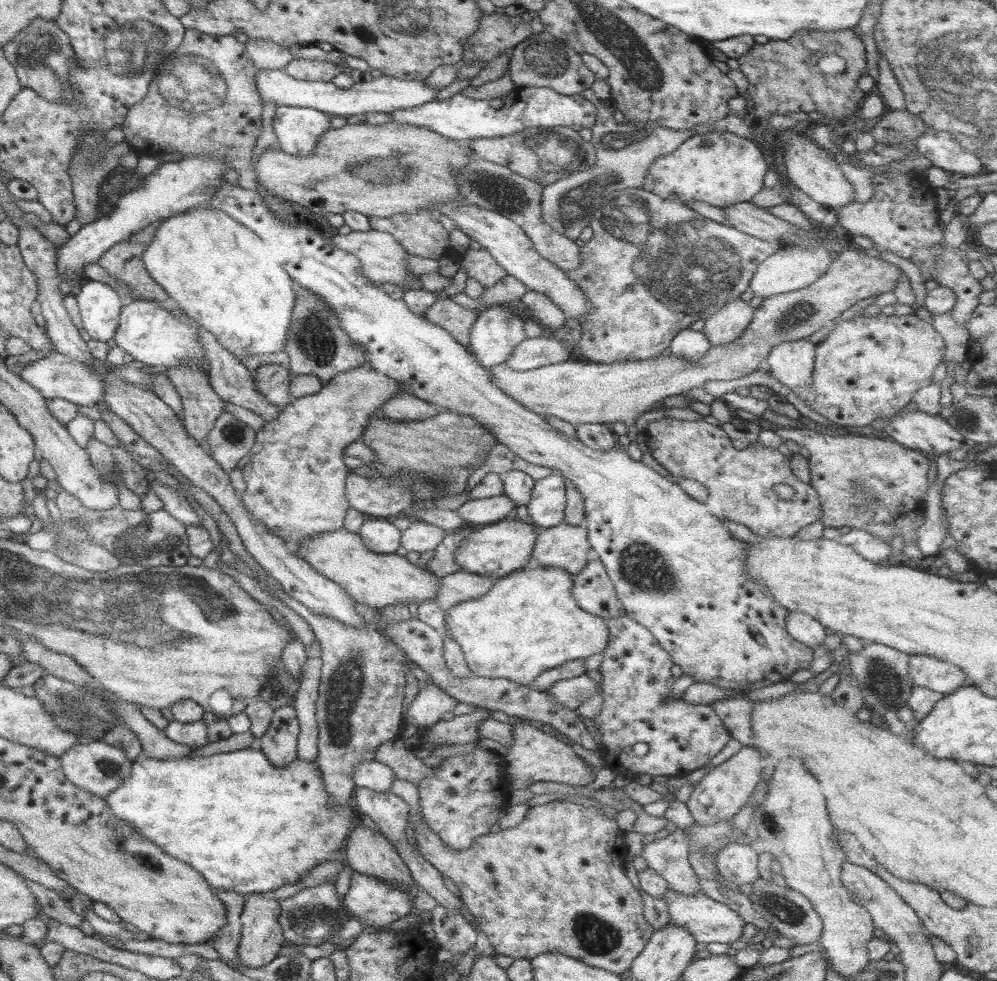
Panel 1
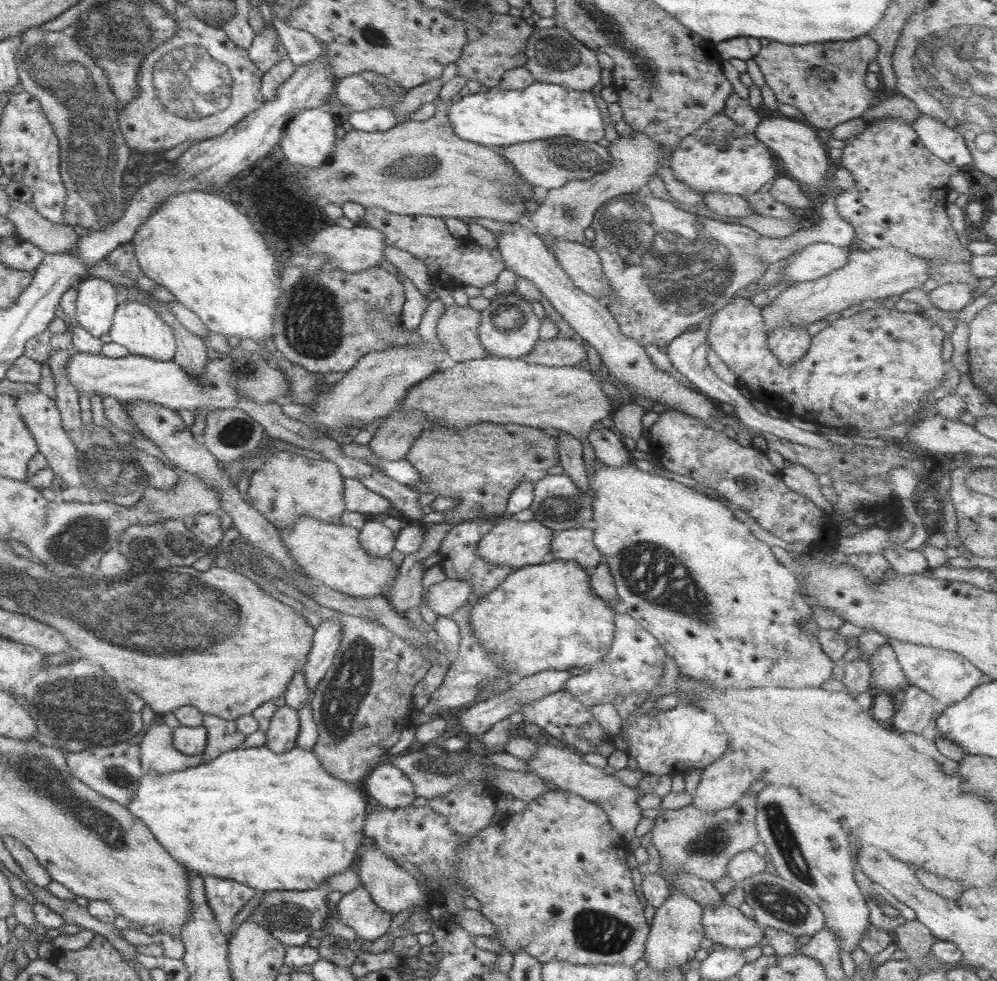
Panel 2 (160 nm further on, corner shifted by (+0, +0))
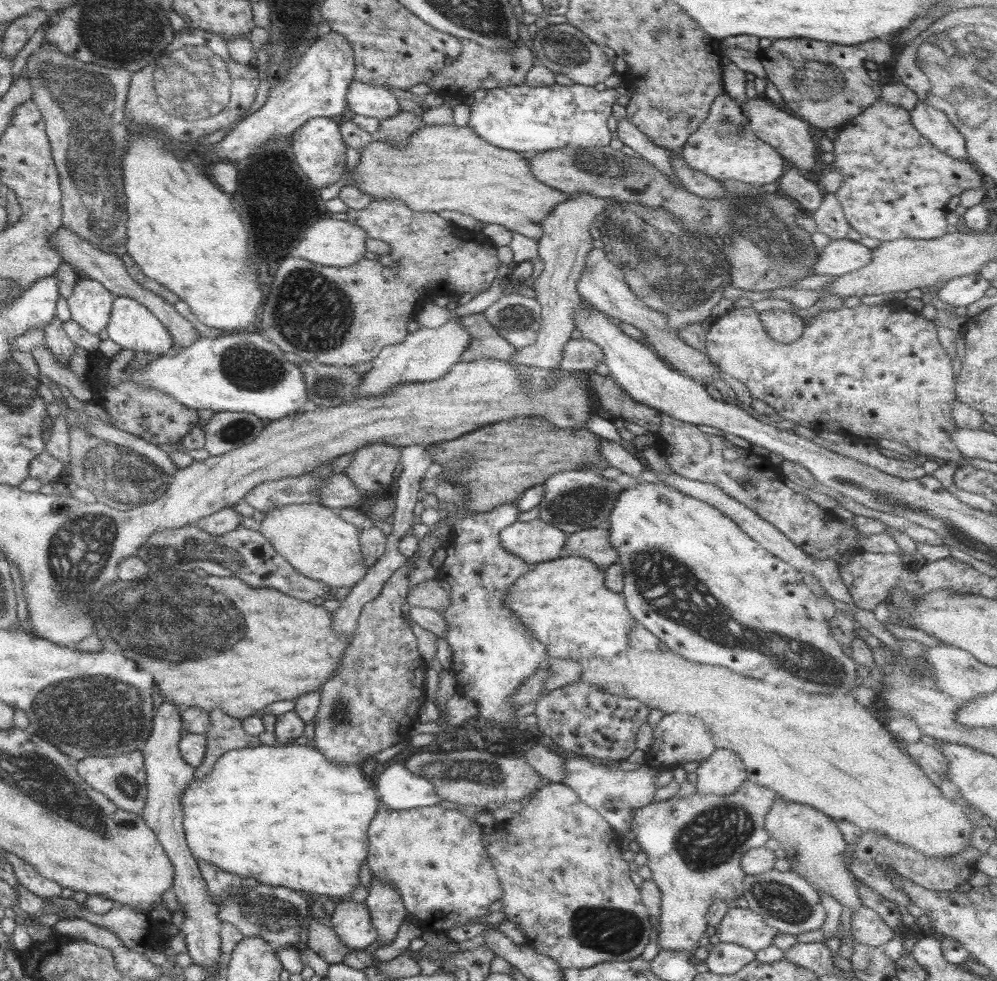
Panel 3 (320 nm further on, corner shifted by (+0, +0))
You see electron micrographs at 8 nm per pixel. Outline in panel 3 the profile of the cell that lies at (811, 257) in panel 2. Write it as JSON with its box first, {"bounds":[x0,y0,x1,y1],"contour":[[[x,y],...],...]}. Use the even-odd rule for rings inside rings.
{"bounds":[811,239,871,277],"contour":[[[851,239],[830,241],[820,251],[811,274],[837,277],[862,269],[870,263],[871,249]]]}

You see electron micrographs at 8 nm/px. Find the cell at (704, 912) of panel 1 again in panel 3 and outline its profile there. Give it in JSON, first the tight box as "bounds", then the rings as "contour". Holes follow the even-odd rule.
{"bounds":[716,907,777,954],"contour":[[[740,907],[729,908],[716,930],[722,942],[738,944],[738,947],[748,948],[753,954],[773,946],[777,932],[757,912]]]}

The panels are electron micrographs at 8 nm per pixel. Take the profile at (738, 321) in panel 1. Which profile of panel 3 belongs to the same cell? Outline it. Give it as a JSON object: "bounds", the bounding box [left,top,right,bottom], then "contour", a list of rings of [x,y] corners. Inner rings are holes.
{"bounds":[705,303,966,462],"contour":[[[746,303],[737,304],[731,309],[728,309],[720,318],[714,319],[710,330],[705,334],[706,355],[709,357],[709,360],[719,366],[722,372],[742,382],[748,388],[752,397],[766,402],[768,406],[772,406],[775,412],[782,416],[782,418],[792,420],[792,422],[796,422],[800,426],[810,428],[815,434],[828,430],[830,432],[836,432],[840,436],[853,434],[853,436],[859,436],[861,440],[864,438],[874,438],[874,440],[886,438],[886,440],[896,440],[896,442],[906,444],[918,456],[923,455],[929,459],[940,458],[946,461],[957,462],[966,459],[961,455],[959,448],[956,448],[954,441],[951,439],[951,434],[957,428],[952,416],[952,405],[957,400],[955,376],[952,373],[950,357],[942,345],[940,345],[940,341],[938,341],[934,320],[926,320],[920,313],[904,310],[904,308],[894,309],[881,303],[879,305],[866,305],[862,303],[857,307],[841,307],[840,309],[821,311],[818,315],[807,317],[808,322],[804,324],[805,329],[802,336],[793,343],[782,344],[774,340],[764,330],[758,313],[754,307]]]}

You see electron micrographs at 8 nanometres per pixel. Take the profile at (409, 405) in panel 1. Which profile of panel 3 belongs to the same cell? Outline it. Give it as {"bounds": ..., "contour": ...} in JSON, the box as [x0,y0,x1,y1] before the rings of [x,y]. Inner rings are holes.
{"bounds":[343,442,401,491],"contour":[[[375,442],[367,444],[354,453],[354,458],[350,462],[350,466],[345,468],[343,473],[348,479],[352,480],[354,487],[358,487],[360,491],[373,491],[379,489],[380,484],[385,486],[393,482],[393,472],[395,467],[399,465],[401,459],[401,447],[390,446],[383,442]]]}

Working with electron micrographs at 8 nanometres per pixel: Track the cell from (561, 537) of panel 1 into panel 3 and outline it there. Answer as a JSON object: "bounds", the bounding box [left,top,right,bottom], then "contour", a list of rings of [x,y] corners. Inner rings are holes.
{"bounds":[561,529,619,569],"contour":[[[587,529],[567,534],[561,557],[579,556],[590,560],[599,569],[618,562],[619,556],[608,540],[608,529]]]}

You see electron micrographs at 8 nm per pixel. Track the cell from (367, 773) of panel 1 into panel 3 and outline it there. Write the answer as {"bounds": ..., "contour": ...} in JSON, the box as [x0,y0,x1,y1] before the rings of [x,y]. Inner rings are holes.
{"bounds":[374,762,444,810],"contour":[[[395,762],[378,776],[374,787],[381,802],[394,810],[436,806],[444,801],[428,779],[412,774],[404,764]]]}

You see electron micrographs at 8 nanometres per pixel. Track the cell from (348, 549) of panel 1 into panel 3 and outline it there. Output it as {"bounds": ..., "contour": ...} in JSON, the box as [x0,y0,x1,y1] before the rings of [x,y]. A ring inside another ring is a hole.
{"bounds":[259,504,367,589],"contour":[[[288,504],[280,508],[272,508],[260,520],[259,532],[300,574],[321,580],[332,589],[352,588],[366,574],[367,567],[363,565],[363,556],[359,545],[359,531],[340,518],[337,511],[320,506],[320,504]]]}

